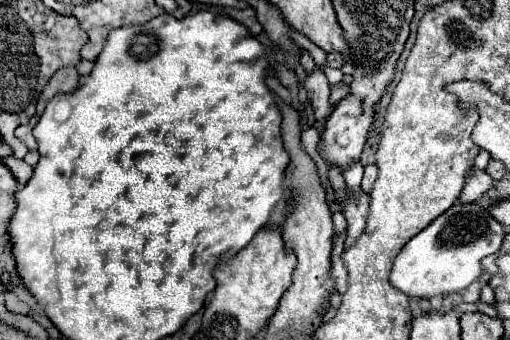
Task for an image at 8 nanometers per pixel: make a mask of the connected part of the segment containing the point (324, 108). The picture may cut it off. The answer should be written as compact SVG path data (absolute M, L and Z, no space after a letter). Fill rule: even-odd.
M314 68L306 80L304 80L304 88L308 92L308 98L312 102L312 108L314 108L314 114L316 114L316 120L322 120L326 118L330 112L332 112L332 106L328 102L328 96L330 96L330 84L322 72L322 68Z

